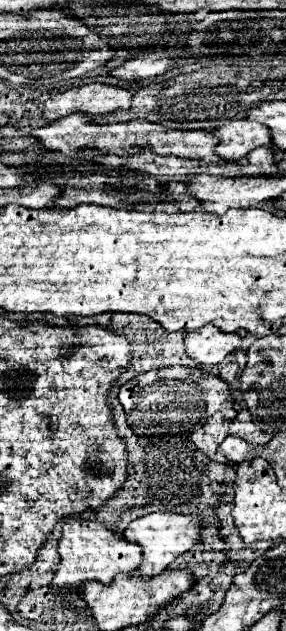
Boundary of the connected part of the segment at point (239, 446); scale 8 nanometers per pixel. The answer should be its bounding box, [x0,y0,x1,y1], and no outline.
[220,436,254,464]

